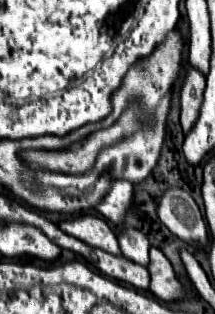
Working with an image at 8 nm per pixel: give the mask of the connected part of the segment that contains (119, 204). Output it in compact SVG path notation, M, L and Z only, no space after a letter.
M110 179L108 193L100 199L100 205L96 205L96 211L102 213L112 223L122 223L124 213L130 207L132 199L132 183L124 179Z

